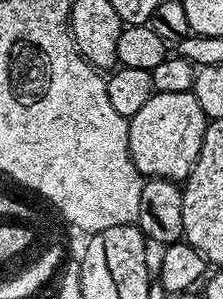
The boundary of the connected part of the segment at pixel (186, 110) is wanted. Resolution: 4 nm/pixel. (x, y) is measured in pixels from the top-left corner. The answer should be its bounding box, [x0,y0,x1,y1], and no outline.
[129,91,207,181]

